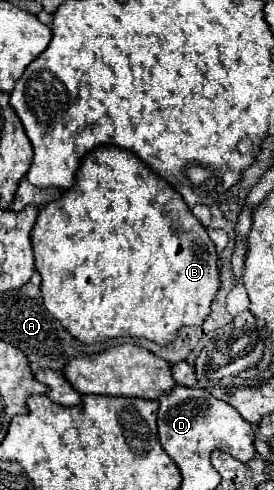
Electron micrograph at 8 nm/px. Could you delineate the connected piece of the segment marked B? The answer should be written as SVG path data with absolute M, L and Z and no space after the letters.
M102 146L82 160L76 184L40 210L32 246L42 276L44 306L82 344L118 336L170 344L182 326L204 324L220 288L218 254L206 228L166 180L124 148Z

